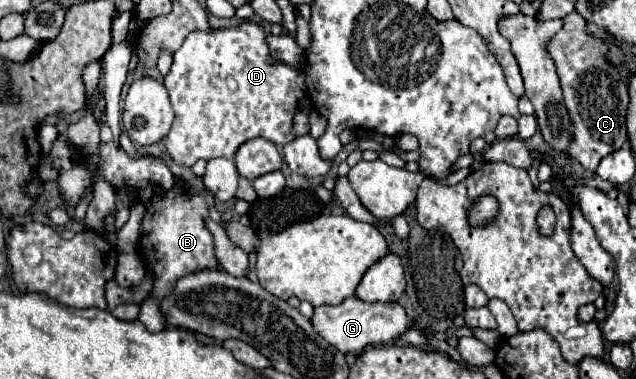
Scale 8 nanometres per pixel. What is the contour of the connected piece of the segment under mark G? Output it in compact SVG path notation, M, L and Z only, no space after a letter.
M352 296L336 306L332 304L316 306L312 324L314 324L314 330L324 340L334 344L340 352L348 354L348 352L362 352L368 344L388 344L396 340L404 330L412 328L412 318L406 314L406 310L400 304L394 304L394 302L368 304Z

